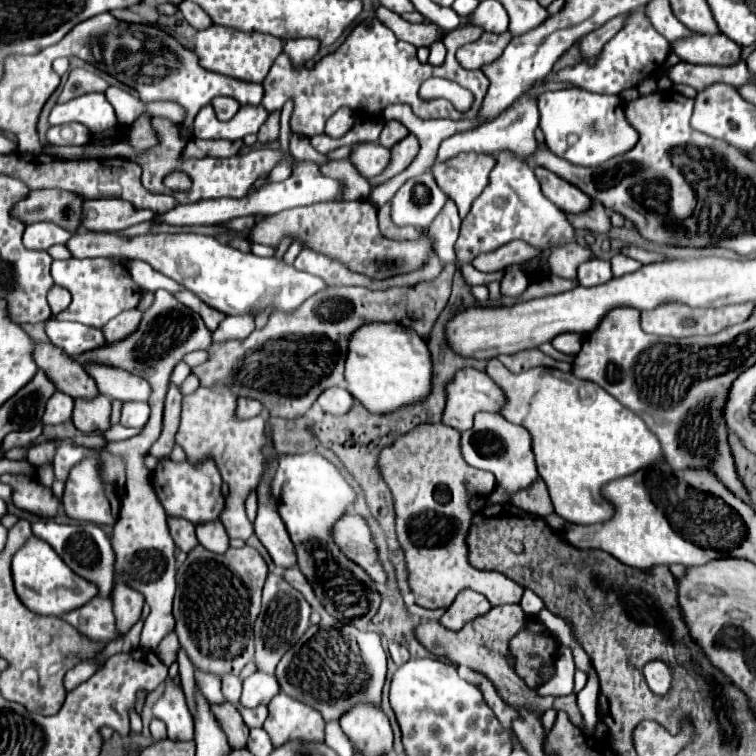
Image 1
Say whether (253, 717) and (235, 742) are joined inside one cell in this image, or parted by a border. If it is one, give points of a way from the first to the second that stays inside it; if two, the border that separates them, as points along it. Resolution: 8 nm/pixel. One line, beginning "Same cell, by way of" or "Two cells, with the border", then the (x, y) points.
Two cells, with the border (235, 703), (238, 712), (240, 712), (242, 718), (244, 719), (244, 722), (246, 723), (246, 726), (248, 726), (248, 728), (250, 729)

